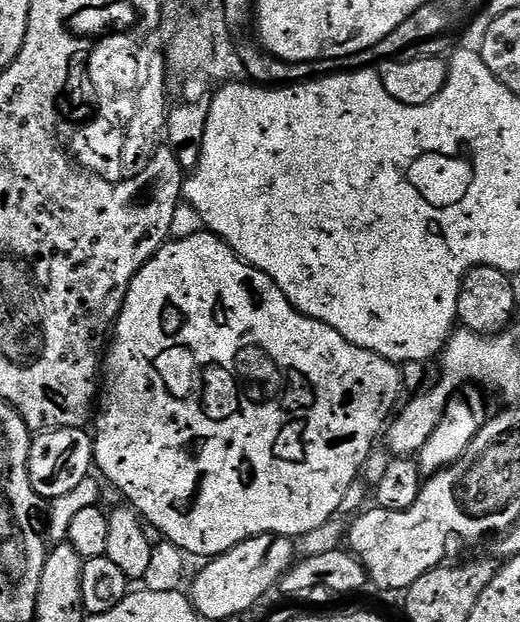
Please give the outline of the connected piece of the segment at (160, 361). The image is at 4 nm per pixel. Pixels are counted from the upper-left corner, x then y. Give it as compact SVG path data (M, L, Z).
M206 229L195 233L191 237L183 237L182 239L170 238L143 265L143 269L139 269L139 273L134 277L129 286L129 293L125 298L121 316L118 317L116 328L111 335L111 346L107 351L107 362L103 367L103 403L105 399L105 408L103 408L102 411L100 408L99 414L95 419L97 431L95 430L95 438L93 441L93 462L96 470L98 472L101 470L102 473L105 474L106 481L114 483L114 485L130 499L126 500L128 500L135 511L140 513L144 522L148 524L150 528L158 527L158 529L165 534L162 536L164 536L168 542L180 547L186 556L205 555L204 557L216 557L227 553L235 545L239 545L243 541L247 541L256 535L296 537L303 533L311 533L311 529L319 529L319 525L323 525L328 519L338 514L344 499L354 490L353 482L359 479L359 476L362 474L365 462L369 454L373 451L374 444L378 442L379 437L377 437L377 434L379 434L380 431L382 434L382 432L386 430L387 424L394 414L393 406L402 393L402 368L398 366L398 364L393 363L390 359L385 359L382 355L375 354L374 351L368 351L359 345L351 345L351 341L347 341L347 337L343 337L343 333L331 329L331 325L327 325L318 319L312 319L310 315L304 315L304 313L298 311L296 307L291 305L291 301L283 293L283 289L279 289L279 285L275 285L275 281L270 275L263 273L259 269L255 269L250 263L239 258L239 256L225 244L224 239L219 238L218 235Z

